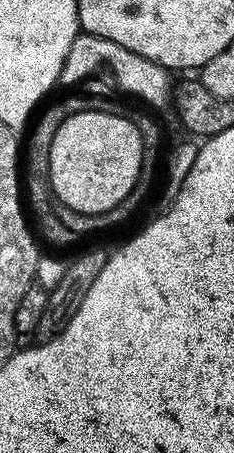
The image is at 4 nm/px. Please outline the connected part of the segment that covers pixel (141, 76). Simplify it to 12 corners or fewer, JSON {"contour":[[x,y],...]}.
{"contour":[[79,34],[60,83],[110,72],[125,92],[161,108],[170,73],[111,42]]}

